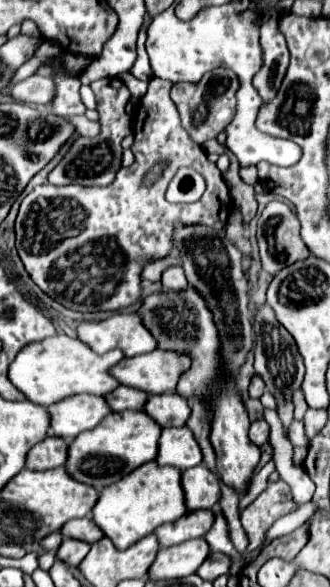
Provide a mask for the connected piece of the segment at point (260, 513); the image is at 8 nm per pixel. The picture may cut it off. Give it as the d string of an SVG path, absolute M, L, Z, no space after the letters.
M278 480L274 484L268 484L268 488L240 514L242 528L248 536L248 552L260 548L266 542L268 528L284 514L294 512L296 502L292 500L290 488L286 482Z

